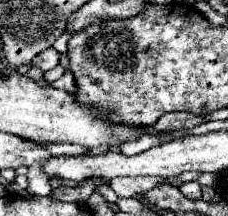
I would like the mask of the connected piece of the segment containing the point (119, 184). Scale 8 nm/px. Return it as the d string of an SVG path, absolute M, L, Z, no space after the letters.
M115 177L110 181L110 187L118 197L136 197L144 195L160 183L160 177Z

